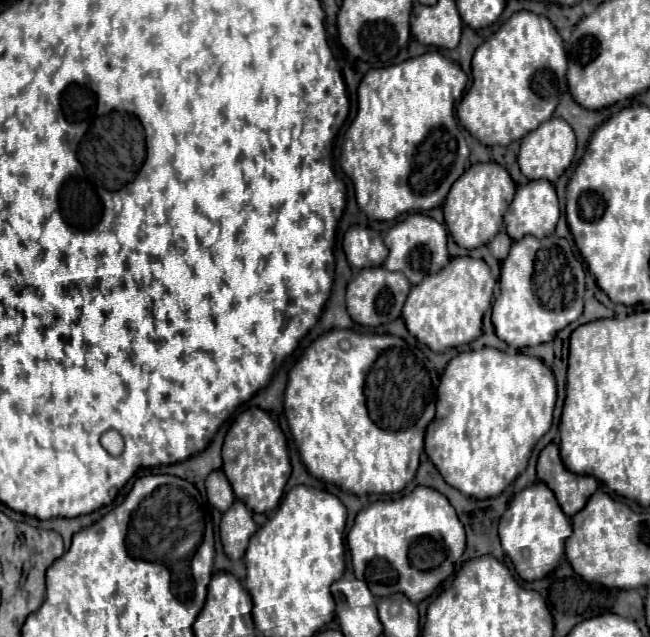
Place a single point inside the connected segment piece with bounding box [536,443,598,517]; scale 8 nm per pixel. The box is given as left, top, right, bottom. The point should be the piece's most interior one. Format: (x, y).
(572, 490)

